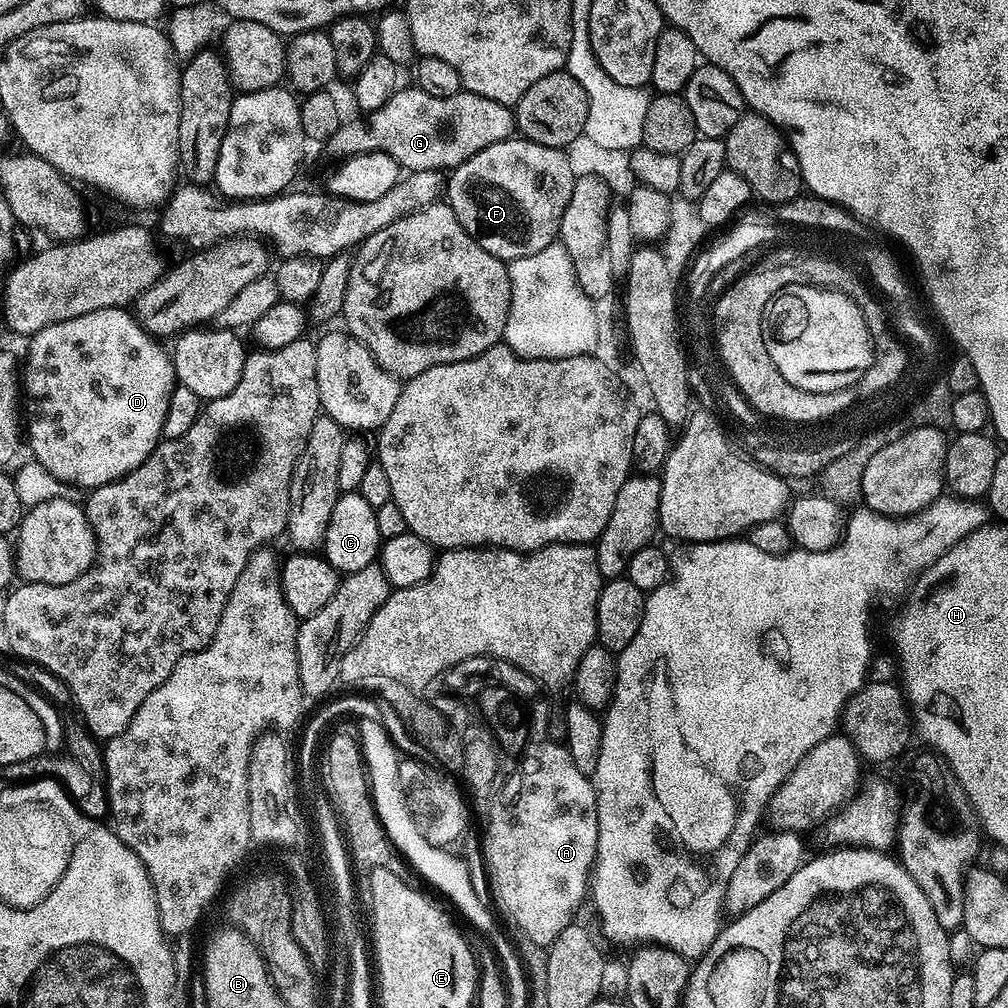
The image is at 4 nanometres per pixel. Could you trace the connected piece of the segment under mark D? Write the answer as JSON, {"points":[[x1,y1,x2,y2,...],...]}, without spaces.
{"points":[[103,308,94,310,94,314,82,314,82,318,70,318,66,322,54,322,40,332,35,332,27,341,28,365,22,368,22,396,28,399,28,414,26,410,26,444,32,447,35,463,46,471,54,474,63,485,77,484,83,490,101,488,104,484,114,482,134,470,146,460,159,445,162,437,162,422,169,406,170,394,176,389,176,367,172,364,171,355,160,349,161,341,153,338,143,326,137,322,135,315,128,308]]}

